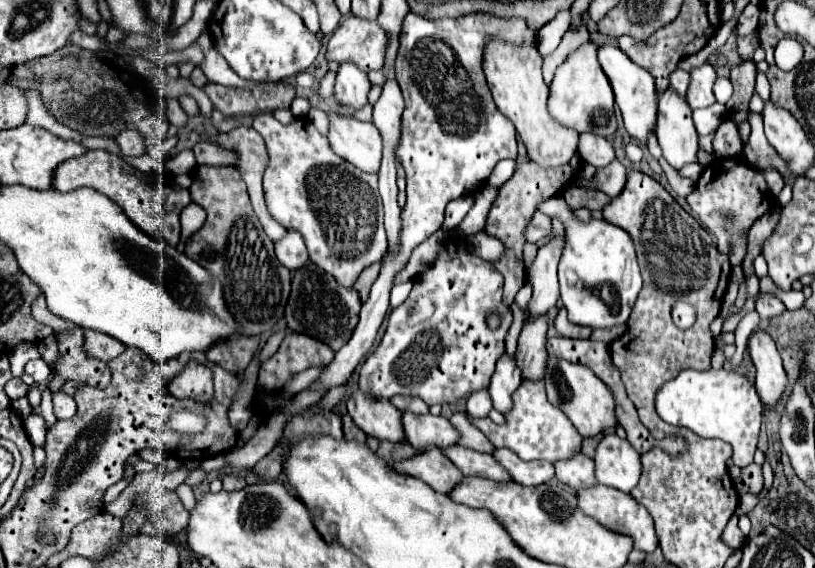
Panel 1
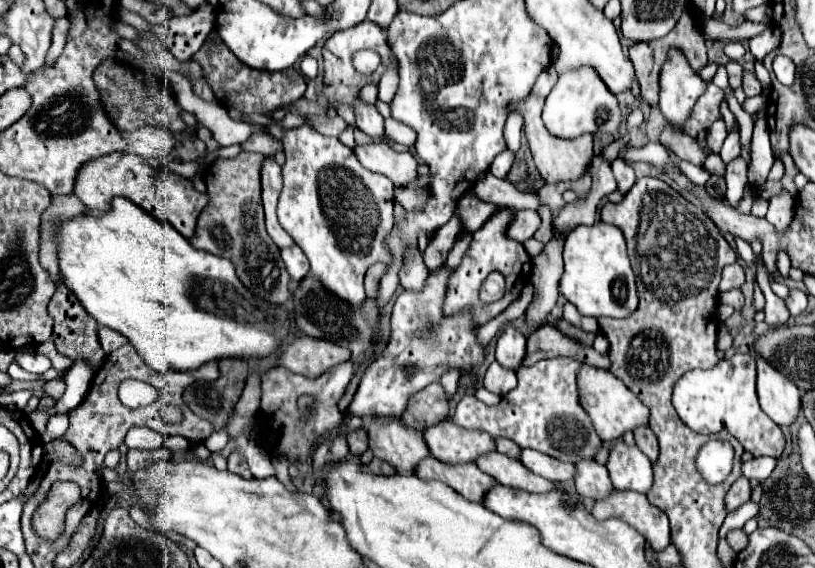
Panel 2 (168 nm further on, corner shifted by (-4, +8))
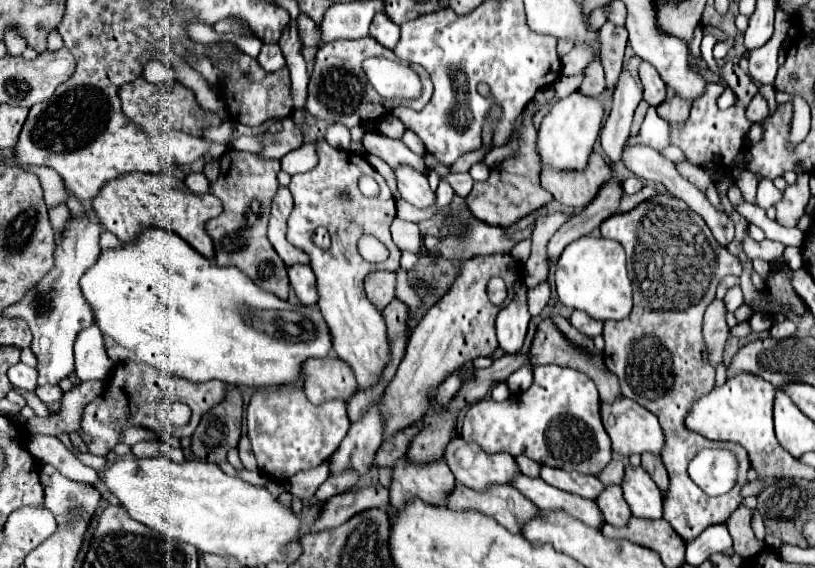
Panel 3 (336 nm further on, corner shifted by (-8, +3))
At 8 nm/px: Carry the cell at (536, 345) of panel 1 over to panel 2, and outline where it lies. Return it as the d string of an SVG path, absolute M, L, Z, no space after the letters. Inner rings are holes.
M561 231L555 233L551 241L545 245L545 249L537 257L533 257L531 283L535 287L535 293L525 313L531 331L535 331L543 323L543 319L549 315L549 311L557 301L559 279L563 271L563 259L561 259L563 239L565 235L561 235Z

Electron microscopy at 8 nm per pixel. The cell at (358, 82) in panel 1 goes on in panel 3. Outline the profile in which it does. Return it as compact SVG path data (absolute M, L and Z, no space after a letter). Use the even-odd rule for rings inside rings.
M367 128L365 136L363 136L363 146L367 152L379 156L381 160L385 160L389 166L399 166L399 164L409 164L413 168L417 168L419 172L427 172L423 166L423 158L413 154L401 140L389 138L381 132L377 132L375 128Z

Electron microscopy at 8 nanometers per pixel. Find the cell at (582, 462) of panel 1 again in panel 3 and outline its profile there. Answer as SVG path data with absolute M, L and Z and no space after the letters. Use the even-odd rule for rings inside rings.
M609 484L605 486L605 490L597 496L597 506L605 516L605 522L613 524L613 526L625 526L627 520L631 518L629 506L623 498L623 492L617 484Z

